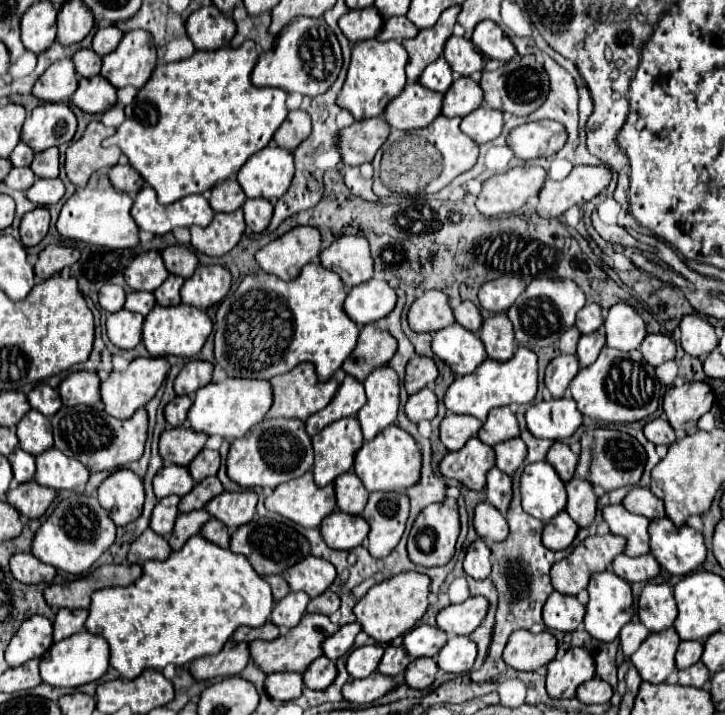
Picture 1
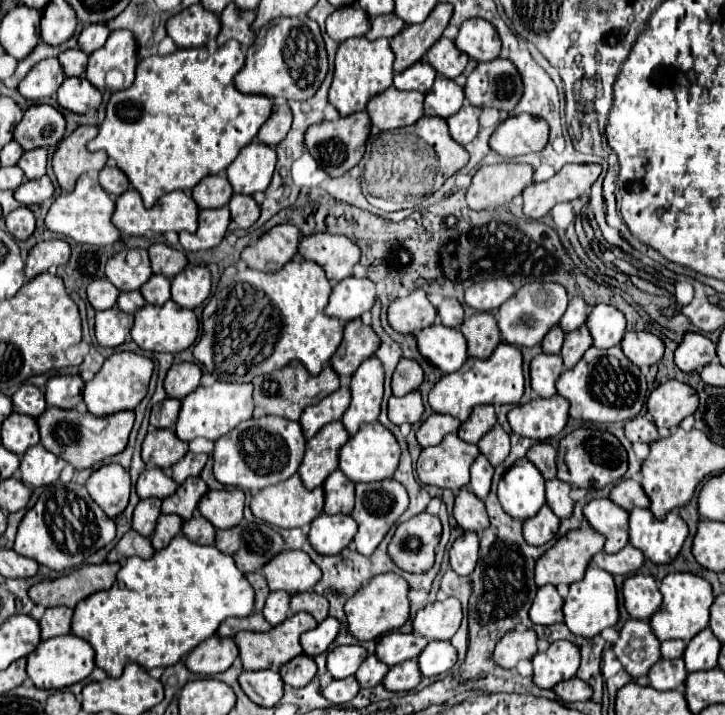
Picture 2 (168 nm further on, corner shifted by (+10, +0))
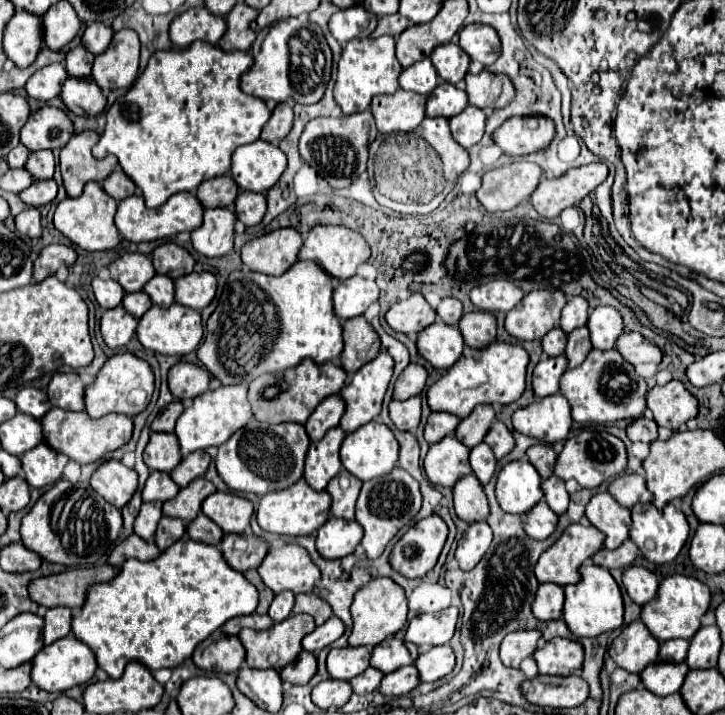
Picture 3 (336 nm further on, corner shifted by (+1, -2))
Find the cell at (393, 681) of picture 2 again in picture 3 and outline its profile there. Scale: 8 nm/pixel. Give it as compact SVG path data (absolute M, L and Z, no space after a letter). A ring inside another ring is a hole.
M405 665L393 673L387 673L381 679L379 693L385 697L397 697L397 695L407 695L419 685L417 669L413 665Z

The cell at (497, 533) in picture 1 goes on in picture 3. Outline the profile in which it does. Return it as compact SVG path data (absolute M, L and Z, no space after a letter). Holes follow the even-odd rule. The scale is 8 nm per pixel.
M473 473L467 477L461 477L453 485L453 501L455 501L455 513L459 519L467 523L483 521L489 515L489 505L485 491L477 479L473 479Z

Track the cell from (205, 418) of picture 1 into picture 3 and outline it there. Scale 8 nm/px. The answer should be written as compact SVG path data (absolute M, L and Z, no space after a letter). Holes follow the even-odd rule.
M245 383L225 385L225 387L221 385L215 391L205 391L203 395L195 397L187 405L187 409L177 419L175 435L179 439L179 447L181 447L183 455L189 455L193 451L207 449L211 445L215 445L215 447L223 445L237 429L245 427L251 417L253 417L253 411L247 401L247 385Z

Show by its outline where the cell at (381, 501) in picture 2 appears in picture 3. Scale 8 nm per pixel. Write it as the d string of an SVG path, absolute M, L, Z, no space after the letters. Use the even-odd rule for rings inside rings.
M395 467L389 475L381 475L377 479L363 481L361 495L357 499L357 521L365 529L363 535L363 549L369 559L377 559L387 543L397 535L397 531L407 525L421 509L421 491L419 481L415 481L405 469Z

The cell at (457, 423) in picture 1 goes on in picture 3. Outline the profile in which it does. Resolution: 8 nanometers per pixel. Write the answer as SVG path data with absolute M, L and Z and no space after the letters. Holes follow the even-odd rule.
M431 413L427 419L427 425L425 425L425 441L429 445L433 445L447 435L455 435L459 421L461 419L451 413Z

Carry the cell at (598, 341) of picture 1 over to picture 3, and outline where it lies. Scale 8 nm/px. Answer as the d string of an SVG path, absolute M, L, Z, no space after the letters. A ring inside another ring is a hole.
M587 327L571 331L567 335L567 347L565 347L565 357L569 361L569 367L581 365L591 349L593 347L591 347L591 341L589 341L589 329Z

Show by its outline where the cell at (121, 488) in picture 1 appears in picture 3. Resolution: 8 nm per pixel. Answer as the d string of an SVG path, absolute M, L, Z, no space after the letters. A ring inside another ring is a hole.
M103 461L91 475L91 487L111 505L121 509L137 489L137 473L121 461Z

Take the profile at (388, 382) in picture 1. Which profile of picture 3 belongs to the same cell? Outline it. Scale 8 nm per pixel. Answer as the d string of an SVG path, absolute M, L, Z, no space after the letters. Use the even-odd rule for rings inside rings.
M379 353L373 361L363 365L349 385L341 389L341 397L345 401L345 415L341 417L339 427L345 433L355 431L357 427L373 421L383 403L383 395L393 375L393 359L387 353Z

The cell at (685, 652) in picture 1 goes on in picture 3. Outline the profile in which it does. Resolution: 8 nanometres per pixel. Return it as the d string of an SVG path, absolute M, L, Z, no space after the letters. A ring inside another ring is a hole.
M685 639L663 641L661 647L659 647L659 661L683 663L685 657L687 657L687 647L689 647L689 641L685 641Z

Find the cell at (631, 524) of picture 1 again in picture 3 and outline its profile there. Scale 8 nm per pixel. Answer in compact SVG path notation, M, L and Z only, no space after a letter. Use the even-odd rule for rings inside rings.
M607 491L595 493L587 507L585 517L595 525L601 533L605 533L605 547L615 549L625 539L629 539L629 525L631 525L631 513L627 507L621 507Z

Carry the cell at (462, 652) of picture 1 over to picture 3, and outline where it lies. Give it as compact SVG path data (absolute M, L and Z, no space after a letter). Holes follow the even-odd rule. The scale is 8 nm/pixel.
M449 645L441 647L431 647L429 651L421 653L415 659L415 667L419 671L419 681L423 683L433 683L443 679L447 673L453 671L455 667L455 655Z

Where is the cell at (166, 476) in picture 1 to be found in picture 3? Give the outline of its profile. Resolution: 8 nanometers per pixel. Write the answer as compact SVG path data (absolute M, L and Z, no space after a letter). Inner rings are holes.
M151 471L141 499L143 501L169 501L179 493L179 487L175 485L175 481L169 477L169 473L161 473L161 471Z

